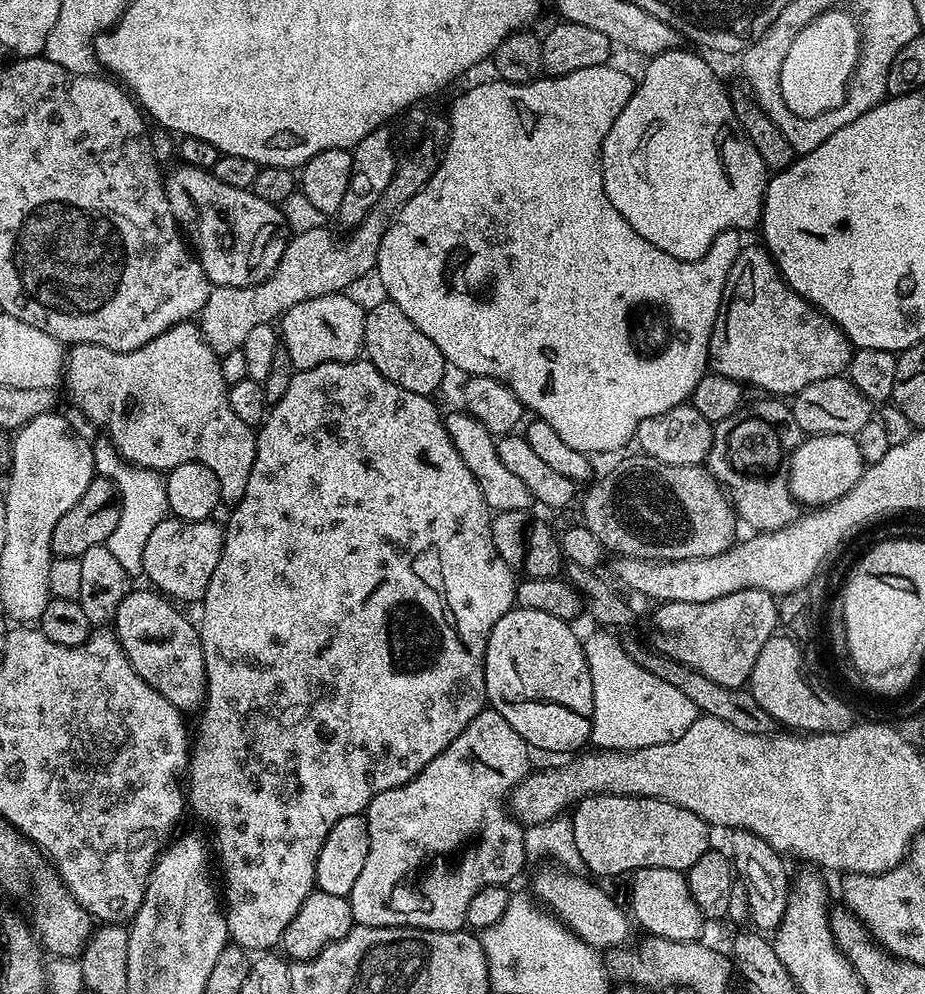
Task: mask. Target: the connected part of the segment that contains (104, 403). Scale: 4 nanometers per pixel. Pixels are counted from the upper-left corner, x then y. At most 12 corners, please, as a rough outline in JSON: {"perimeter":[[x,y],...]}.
{"perimeter":[[199,323],[119,352],[66,384],[127,463],[210,466],[240,503],[256,432]]}

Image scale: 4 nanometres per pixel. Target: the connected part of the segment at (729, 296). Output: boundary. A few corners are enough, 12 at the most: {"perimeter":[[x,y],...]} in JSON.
{"perimeter":[[741,247],[710,368],[791,398],[854,345],[763,247]]}

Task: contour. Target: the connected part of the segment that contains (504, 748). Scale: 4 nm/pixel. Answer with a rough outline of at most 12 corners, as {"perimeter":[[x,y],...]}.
{"perimeter":[[477,714],[368,803],[353,921],[459,932],[511,885],[526,741]]}

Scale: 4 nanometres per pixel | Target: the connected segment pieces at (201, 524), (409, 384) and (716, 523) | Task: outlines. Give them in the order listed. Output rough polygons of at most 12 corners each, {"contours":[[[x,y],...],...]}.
{"contours":[[[166,518],[144,576],[173,601],[203,601],[222,558],[215,519]],[[381,298],[363,355],[394,386],[431,397],[442,350]],[[643,454],[584,496],[605,549],[720,556],[738,517],[707,467]]]}

